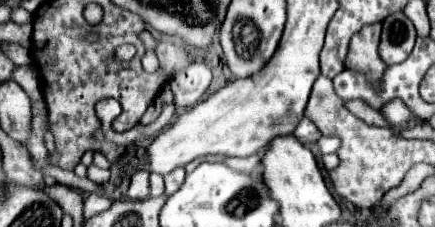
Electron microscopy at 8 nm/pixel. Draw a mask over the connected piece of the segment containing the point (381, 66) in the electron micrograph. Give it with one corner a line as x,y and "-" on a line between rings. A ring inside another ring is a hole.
380,23
366,25
350,41
350,51
346,55
346,67
358,73
364,73
368,79
376,79
376,91
382,89
382,77
388,65
380,59
378,53
380,41

